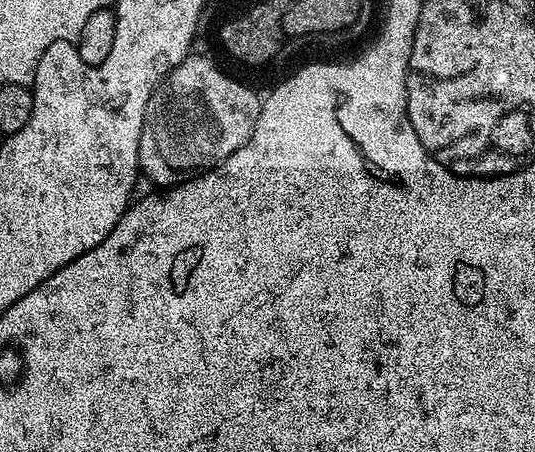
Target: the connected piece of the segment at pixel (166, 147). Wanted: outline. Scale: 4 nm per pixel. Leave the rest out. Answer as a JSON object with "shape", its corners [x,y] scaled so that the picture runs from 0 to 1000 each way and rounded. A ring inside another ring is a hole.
{"shape":[[[355,119],[325,157],[318,157],[301,177],[271,243],[267,285],[260,303],[260,347],[256,350],[262,376],[286,407],[301,418],[321,418],[335,405],[346,405],[385,378],[396,378],[432,338],[450,325],[450,312],[465,294],[465,285],[479,265],[480,223],[458,195],[445,192],[428,175],[415,173],[398,153],[396,128]]]}

